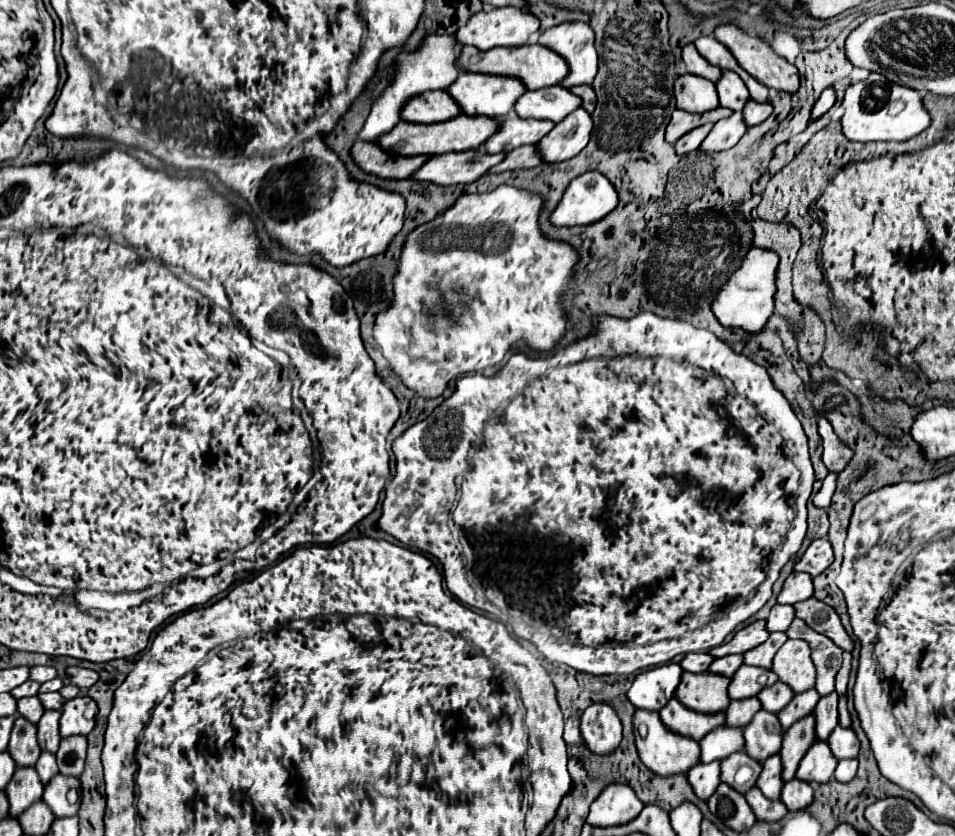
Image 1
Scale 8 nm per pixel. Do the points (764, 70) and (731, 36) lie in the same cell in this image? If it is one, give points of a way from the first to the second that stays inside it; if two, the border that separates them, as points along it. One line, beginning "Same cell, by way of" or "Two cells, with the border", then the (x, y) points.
Same cell, by way of (747, 52)

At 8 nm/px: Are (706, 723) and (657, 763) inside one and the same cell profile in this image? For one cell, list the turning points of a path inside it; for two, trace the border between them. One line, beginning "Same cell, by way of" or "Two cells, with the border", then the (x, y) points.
Two cells, with the border (658, 712), (660, 721), (662, 721), (663, 726), (668, 731), (699, 742)

